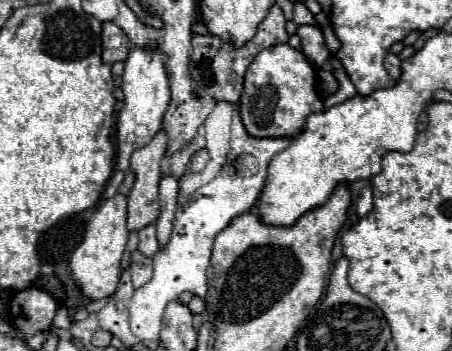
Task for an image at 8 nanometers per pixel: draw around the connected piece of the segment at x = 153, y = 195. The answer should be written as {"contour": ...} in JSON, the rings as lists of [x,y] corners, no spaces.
{"contour":[[[160,130],[152,142],[144,148],[138,148],[134,154],[132,154],[132,160],[130,160],[130,168],[136,172],[136,180],[134,180],[134,172],[128,170],[126,176],[124,176],[124,182],[120,186],[120,194],[128,194],[128,230],[140,230],[140,228],[146,228],[150,224],[154,224],[158,220],[158,214],[160,214],[160,204],[158,204],[158,182],[162,178],[162,170],[160,170],[160,160],[166,152],[166,144],[168,144],[168,138],[164,134],[164,130]]]}

